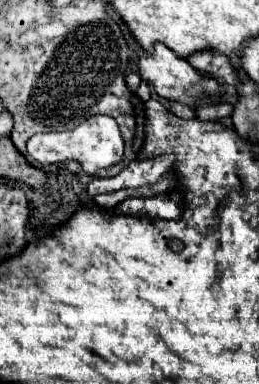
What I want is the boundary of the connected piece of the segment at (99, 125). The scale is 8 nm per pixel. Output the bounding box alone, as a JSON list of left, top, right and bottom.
[27,115,121,173]

